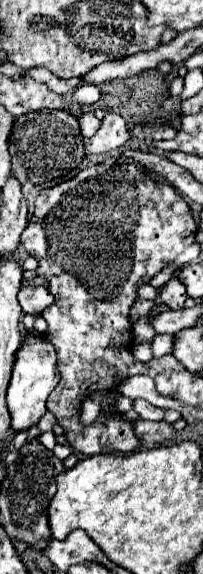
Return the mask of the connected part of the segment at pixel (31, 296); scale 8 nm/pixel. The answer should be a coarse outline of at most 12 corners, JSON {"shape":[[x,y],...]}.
{"shape":[[22,287],[24,313],[38,315],[54,297],[46,287]]}

